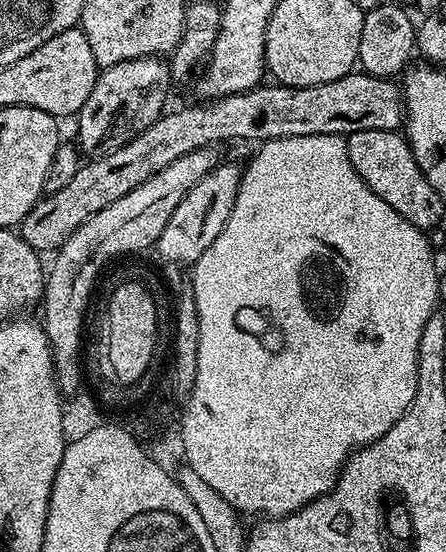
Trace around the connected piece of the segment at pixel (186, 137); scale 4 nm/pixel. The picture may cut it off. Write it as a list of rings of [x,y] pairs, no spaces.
[[[351,71],[340,79],[332,79],[332,83],[320,83],[312,87],[293,89],[291,85],[270,83],[265,87],[249,89],[243,93],[233,93],[227,97],[215,97],[201,100],[187,109],[178,109],[175,113],[167,112],[158,121],[148,126],[138,137],[131,139],[118,150],[87,160],[78,166],[75,178],[66,187],[55,193],[47,193],[34,204],[32,211],[20,223],[23,239],[36,250],[56,251],[70,238],[96,211],[104,211],[108,203],[116,203],[116,199],[128,195],[135,187],[140,187],[156,171],[164,171],[168,163],[180,159],[180,155],[188,155],[188,151],[196,151],[207,147],[218,147],[221,141],[254,141],[265,143],[279,141],[285,137],[300,135],[340,135],[346,137],[356,131],[388,131],[397,130],[403,124],[403,93],[397,80],[388,77],[373,77],[371,73]]]

